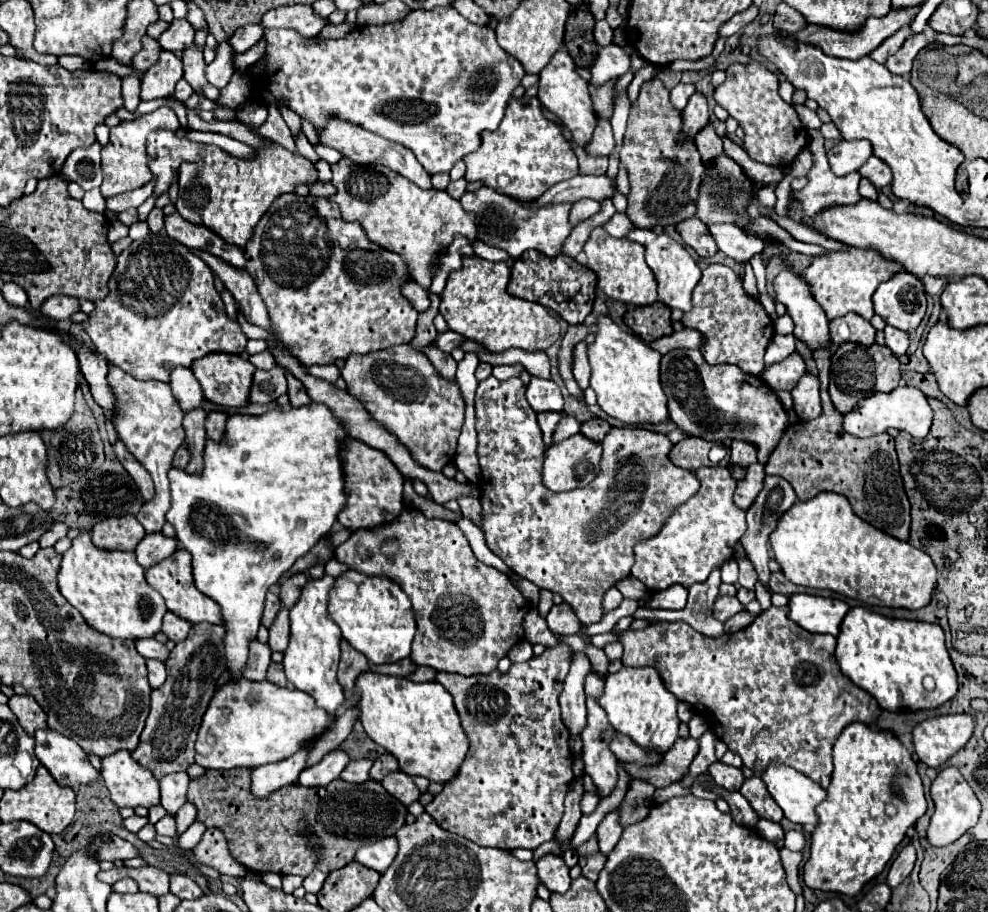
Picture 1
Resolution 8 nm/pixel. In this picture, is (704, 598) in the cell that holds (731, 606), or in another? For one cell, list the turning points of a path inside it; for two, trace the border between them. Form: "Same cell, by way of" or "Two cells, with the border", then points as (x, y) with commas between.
Two cells, with the border (720, 596), (718, 596), (718, 599), (715, 601), (715, 604), (713, 605), (712, 616), (718, 622), (721, 622), (723, 624)

